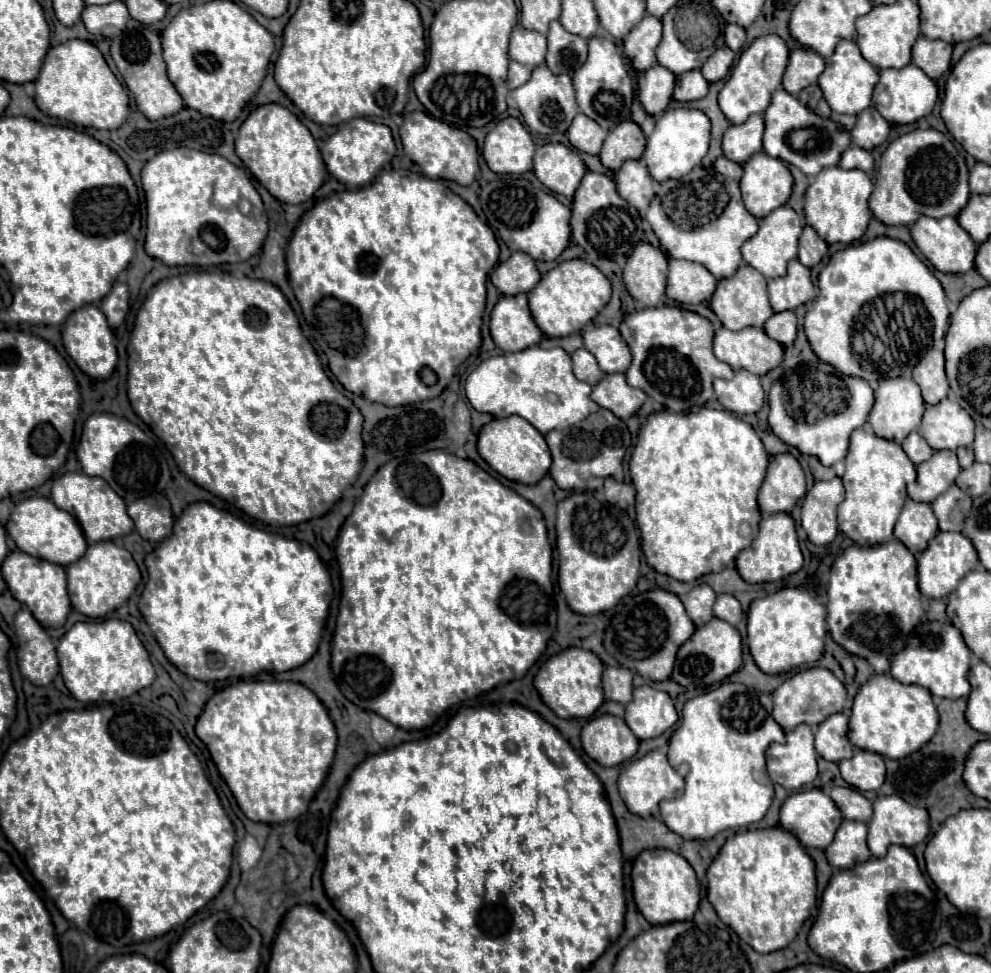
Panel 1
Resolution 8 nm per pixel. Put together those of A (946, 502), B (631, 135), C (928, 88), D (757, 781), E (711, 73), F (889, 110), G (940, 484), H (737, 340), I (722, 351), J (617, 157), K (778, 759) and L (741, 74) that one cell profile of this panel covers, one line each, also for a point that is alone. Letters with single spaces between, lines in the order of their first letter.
A
B J
C F
D
E
G
H I
K
L

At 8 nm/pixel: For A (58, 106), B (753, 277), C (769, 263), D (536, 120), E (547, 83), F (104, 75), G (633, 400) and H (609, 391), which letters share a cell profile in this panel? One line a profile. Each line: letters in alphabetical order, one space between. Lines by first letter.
A F
B
C
D E
G H

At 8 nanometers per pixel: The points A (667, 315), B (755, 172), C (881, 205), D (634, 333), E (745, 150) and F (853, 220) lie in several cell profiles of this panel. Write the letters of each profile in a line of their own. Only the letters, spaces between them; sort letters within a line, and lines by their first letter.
A D
B
C
E
F

